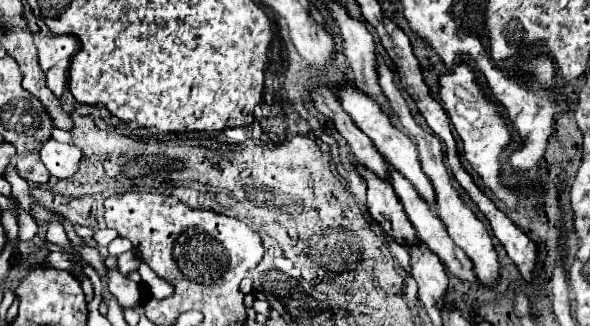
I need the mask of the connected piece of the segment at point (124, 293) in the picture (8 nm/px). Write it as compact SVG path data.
M109 270L109 292L117 298L121 308L135 308L141 300L139 286L129 278L121 276L119 270Z

